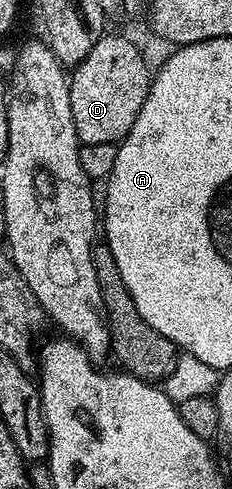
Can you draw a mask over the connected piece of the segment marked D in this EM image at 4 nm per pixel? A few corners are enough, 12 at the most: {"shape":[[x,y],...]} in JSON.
{"shape":[[106,33],[72,68],[82,145],[120,144],[151,82],[129,39]]}

